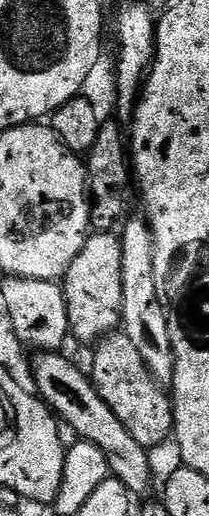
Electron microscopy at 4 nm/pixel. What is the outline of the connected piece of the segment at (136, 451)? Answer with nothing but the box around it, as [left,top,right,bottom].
[32,352,153,496]

